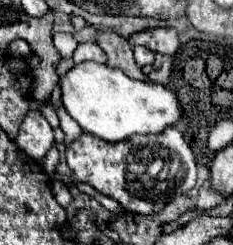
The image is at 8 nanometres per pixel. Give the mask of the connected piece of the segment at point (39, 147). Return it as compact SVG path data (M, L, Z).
M30 110L30 114L22 120L16 144L34 160L46 158L48 150L54 144L54 132L48 120L38 110Z

